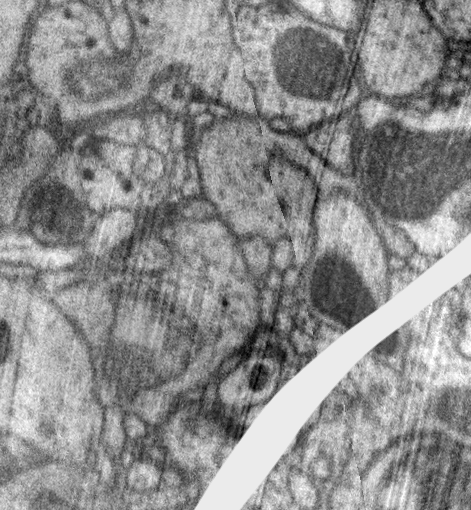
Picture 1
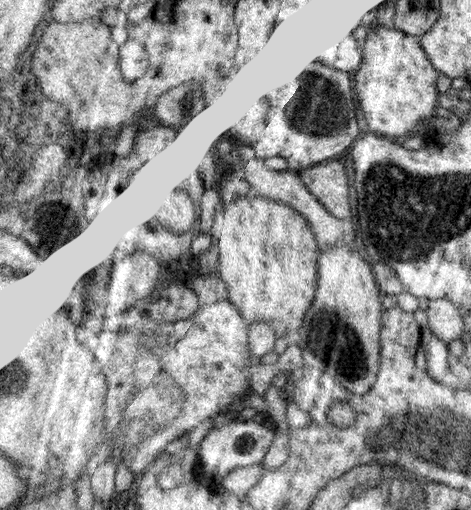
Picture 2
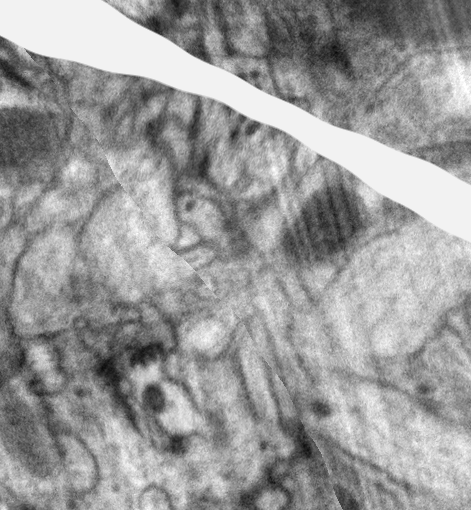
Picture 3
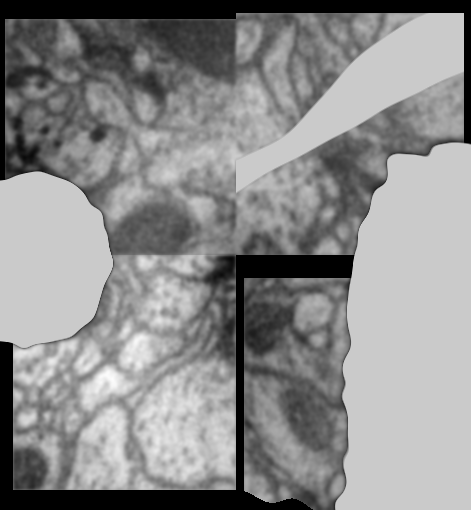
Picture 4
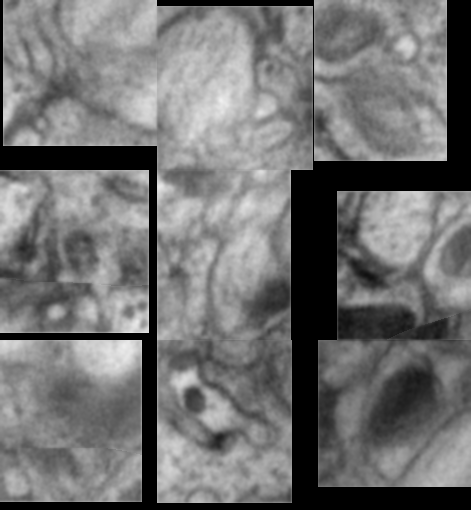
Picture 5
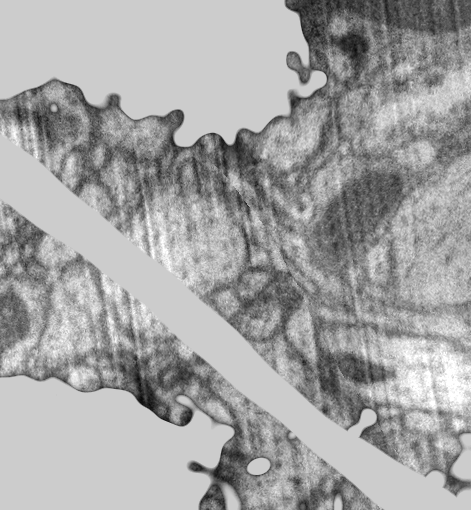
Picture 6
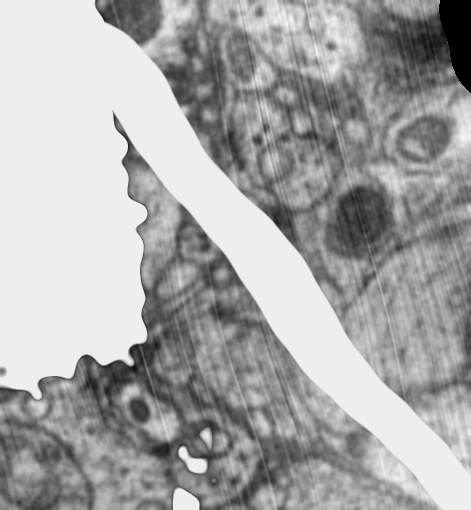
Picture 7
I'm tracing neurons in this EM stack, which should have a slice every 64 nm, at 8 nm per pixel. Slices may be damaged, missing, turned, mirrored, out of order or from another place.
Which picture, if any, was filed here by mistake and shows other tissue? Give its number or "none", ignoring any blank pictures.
none

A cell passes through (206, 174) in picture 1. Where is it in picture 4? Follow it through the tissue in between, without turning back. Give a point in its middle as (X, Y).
(198, 421)

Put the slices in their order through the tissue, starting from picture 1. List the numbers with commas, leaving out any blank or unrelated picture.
1, 2, 7, 5, 3, 4, 6

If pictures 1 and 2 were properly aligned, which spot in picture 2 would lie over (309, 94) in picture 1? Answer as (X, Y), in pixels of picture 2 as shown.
(310, 134)

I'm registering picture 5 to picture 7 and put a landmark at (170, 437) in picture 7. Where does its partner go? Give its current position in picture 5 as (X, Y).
(222, 428)

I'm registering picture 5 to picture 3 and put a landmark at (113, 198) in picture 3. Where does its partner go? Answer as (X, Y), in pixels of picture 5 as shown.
(169, 32)

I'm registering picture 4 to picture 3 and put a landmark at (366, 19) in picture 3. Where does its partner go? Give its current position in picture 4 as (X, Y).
(182, 54)

